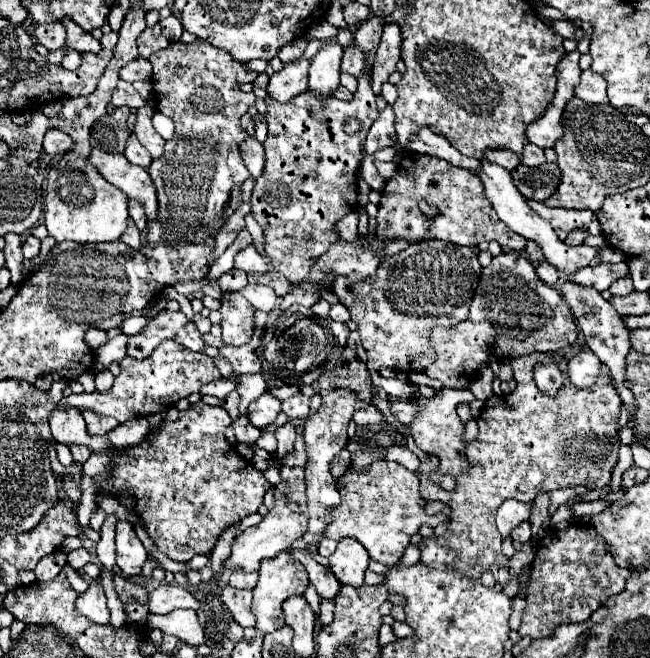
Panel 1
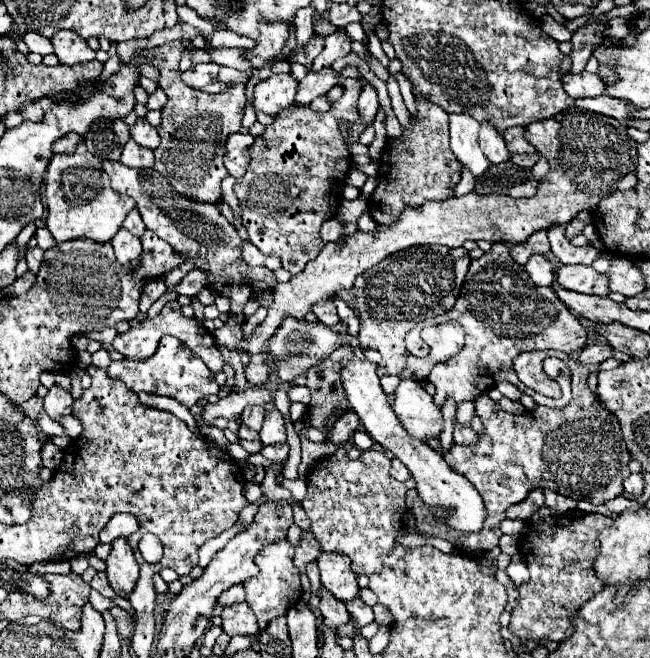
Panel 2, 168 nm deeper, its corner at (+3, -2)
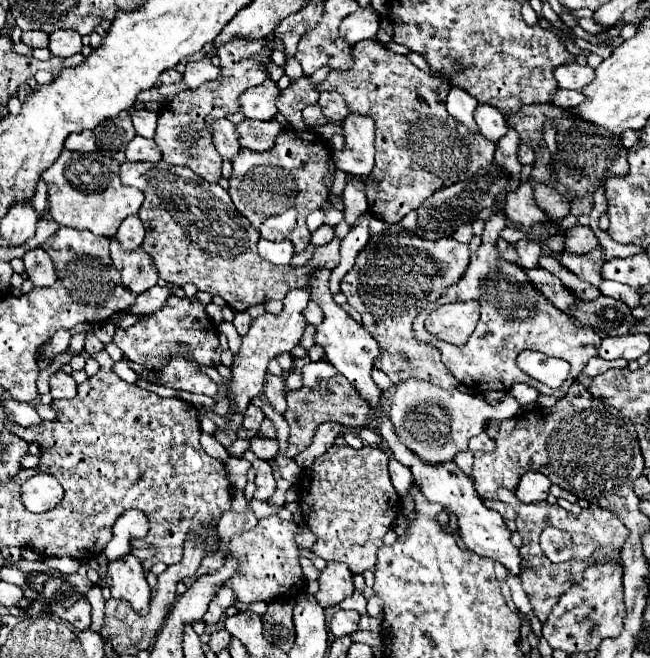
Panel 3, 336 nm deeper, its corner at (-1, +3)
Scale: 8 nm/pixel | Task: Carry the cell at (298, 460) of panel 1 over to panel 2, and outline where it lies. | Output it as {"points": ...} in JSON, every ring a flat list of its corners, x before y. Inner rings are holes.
{"points":[[274,444,274,446,264,446,260,454,266,456,270,462,282,462,288,458,288,450,290,450,288,444]]}

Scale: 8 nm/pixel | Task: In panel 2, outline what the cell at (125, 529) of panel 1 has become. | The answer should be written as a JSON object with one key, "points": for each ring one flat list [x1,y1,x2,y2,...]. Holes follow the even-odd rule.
{"points":[[126,538,112,542,112,552,106,558,106,566,106,576,114,592,118,592,122,598,128,598,138,580,138,564]]}

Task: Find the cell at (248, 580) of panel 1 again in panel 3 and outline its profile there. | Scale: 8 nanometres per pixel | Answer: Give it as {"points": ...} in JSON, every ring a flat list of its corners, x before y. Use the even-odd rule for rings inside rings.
{"points":[[222,587,218,593,216,593,216,597,212,599,212,603,210,603,210,607,208,607,208,611,204,613,204,623,208,623,208,625,214,625,214,623,218,623,220,621,220,617,224,615,224,611,232,605,236,601,236,595,234,595,234,591,230,589,230,587]]}

